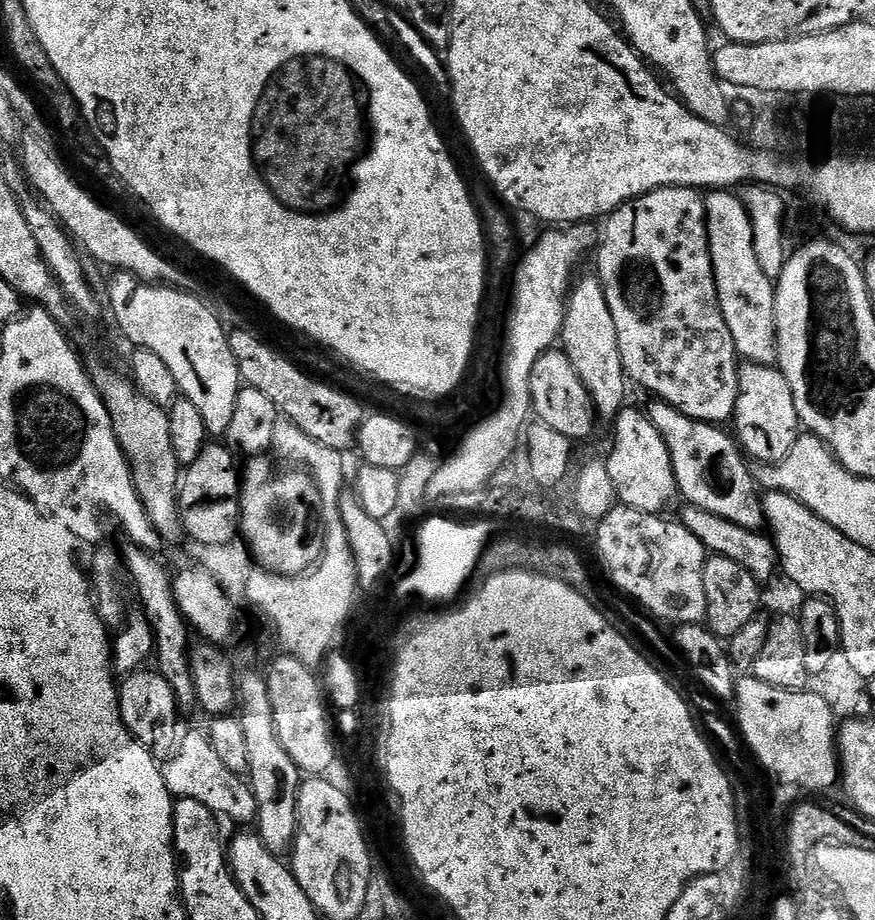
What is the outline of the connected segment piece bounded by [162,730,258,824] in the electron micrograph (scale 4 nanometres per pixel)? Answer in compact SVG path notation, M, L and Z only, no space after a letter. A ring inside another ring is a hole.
M185 731L172 754L163 761L162 771L173 797L202 802L221 817L229 816L236 824L248 824L256 820L258 802L252 793L251 783L241 773L229 770L226 762L218 758L207 731Z

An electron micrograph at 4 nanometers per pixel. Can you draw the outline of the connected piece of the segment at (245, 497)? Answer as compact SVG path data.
M252 458L247 461L248 472L243 473L240 485L239 535L251 553L251 558L261 569L275 572L281 576L294 576L309 571L322 555L322 540L319 535L308 532L312 524L312 507L320 500L320 490L315 480L304 470L272 473L268 458Z

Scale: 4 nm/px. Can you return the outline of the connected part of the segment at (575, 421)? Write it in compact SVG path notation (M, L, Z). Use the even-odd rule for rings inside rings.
M546 351L540 355L538 362L534 362L534 374L530 374L530 394L535 419L550 426L550 430L562 434L566 439L579 442L595 430L598 413L592 395L578 378L570 358L564 351Z

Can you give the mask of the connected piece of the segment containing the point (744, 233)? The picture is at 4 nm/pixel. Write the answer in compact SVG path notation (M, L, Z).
M712 190L704 196L704 213L706 214L706 230L708 231L708 249L712 259L714 282L718 290L718 306L722 310L722 318L726 322L726 330L730 330L730 338L734 338L737 357L749 364L776 364L776 319L774 318L774 298L776 286L774 280L767 277L758 266L754 252L754 230L752 229L752 213L749 205L736 197L732 190Z

